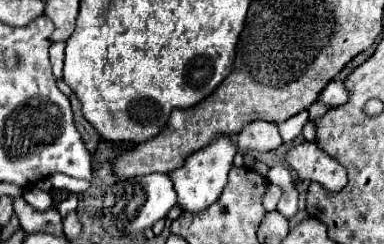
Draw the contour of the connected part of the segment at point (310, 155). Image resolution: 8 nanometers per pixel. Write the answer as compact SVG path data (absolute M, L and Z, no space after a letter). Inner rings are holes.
M308 141L288 149L286 163L298 173L300 179L316 181L328 191L340 191L348 181L346 169Z

